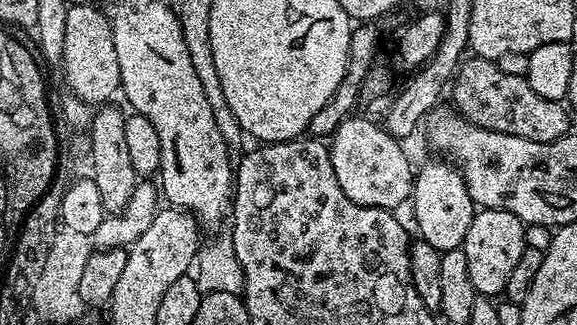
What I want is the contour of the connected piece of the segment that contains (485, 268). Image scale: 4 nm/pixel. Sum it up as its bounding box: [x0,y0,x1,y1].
[462,209,525,295]

